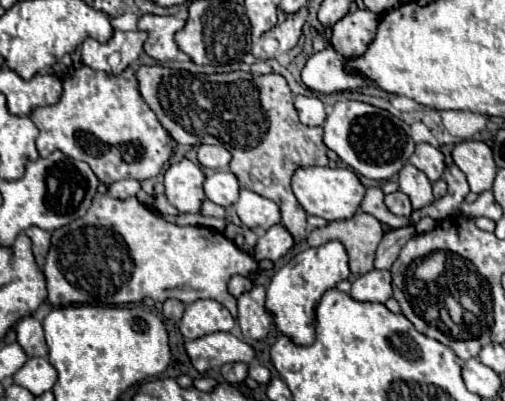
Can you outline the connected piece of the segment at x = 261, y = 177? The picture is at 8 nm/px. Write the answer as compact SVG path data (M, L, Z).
M137 66L135 70L139 92L147 106L157 114L161 126L173 136L177 144L223 144L231 158L231 172L241 186L273 200L281 208L281 224L293 236L295 244L307 238L307 214L301 210L297 198L291 190L291 176L297 166L327 166L327 146L323 144L323 128L311 128L299 122L297 110L293 106L293 94L289 84L279 74L191 74L185 70L173 70L165 66Z

